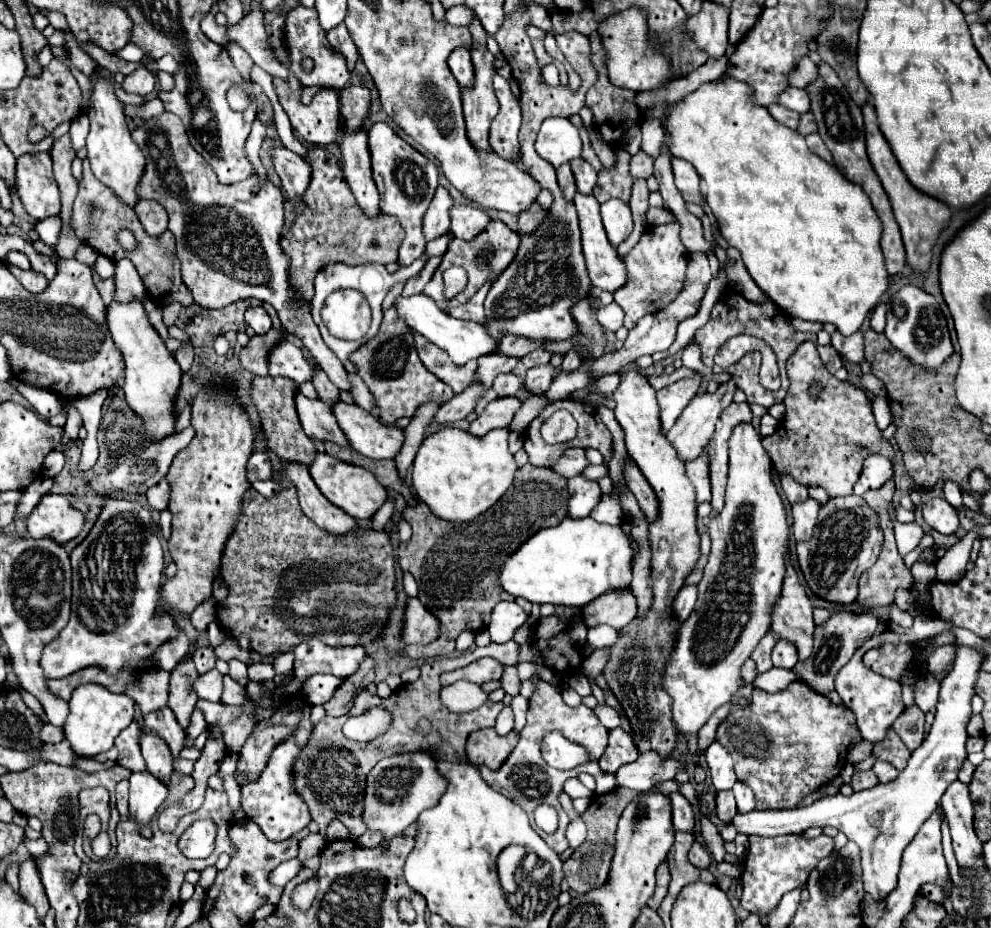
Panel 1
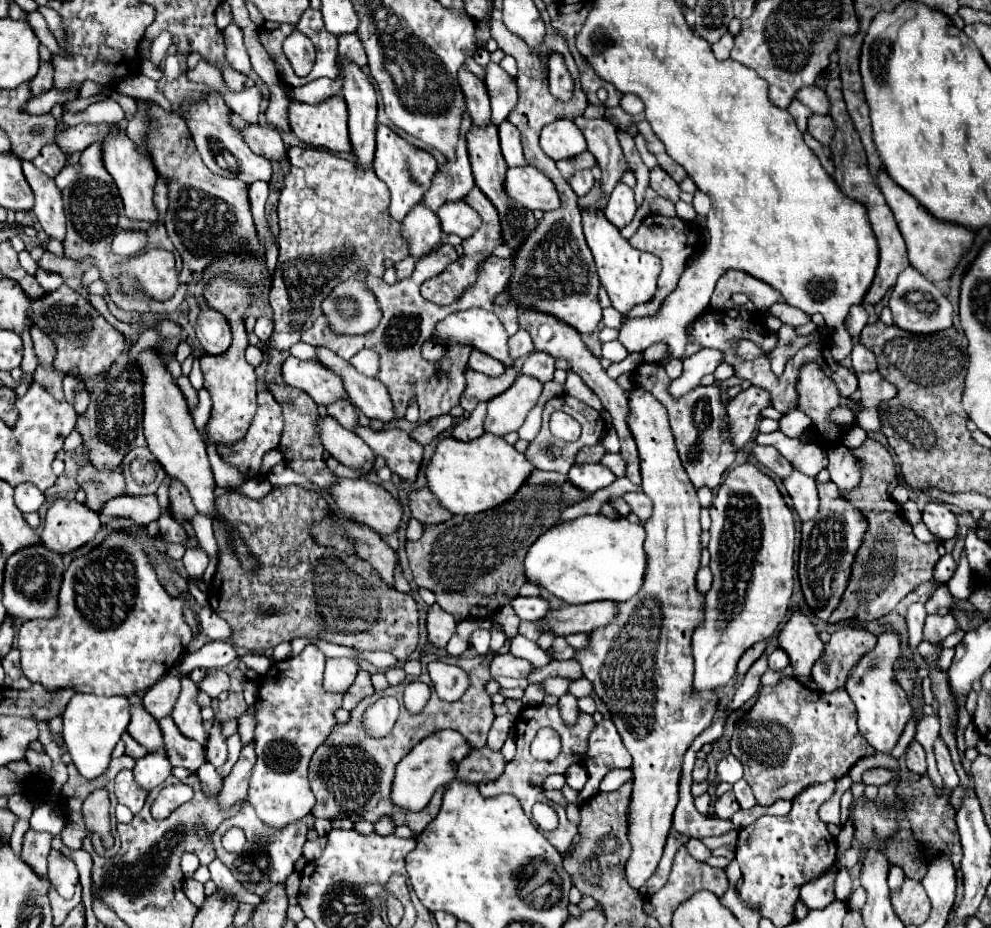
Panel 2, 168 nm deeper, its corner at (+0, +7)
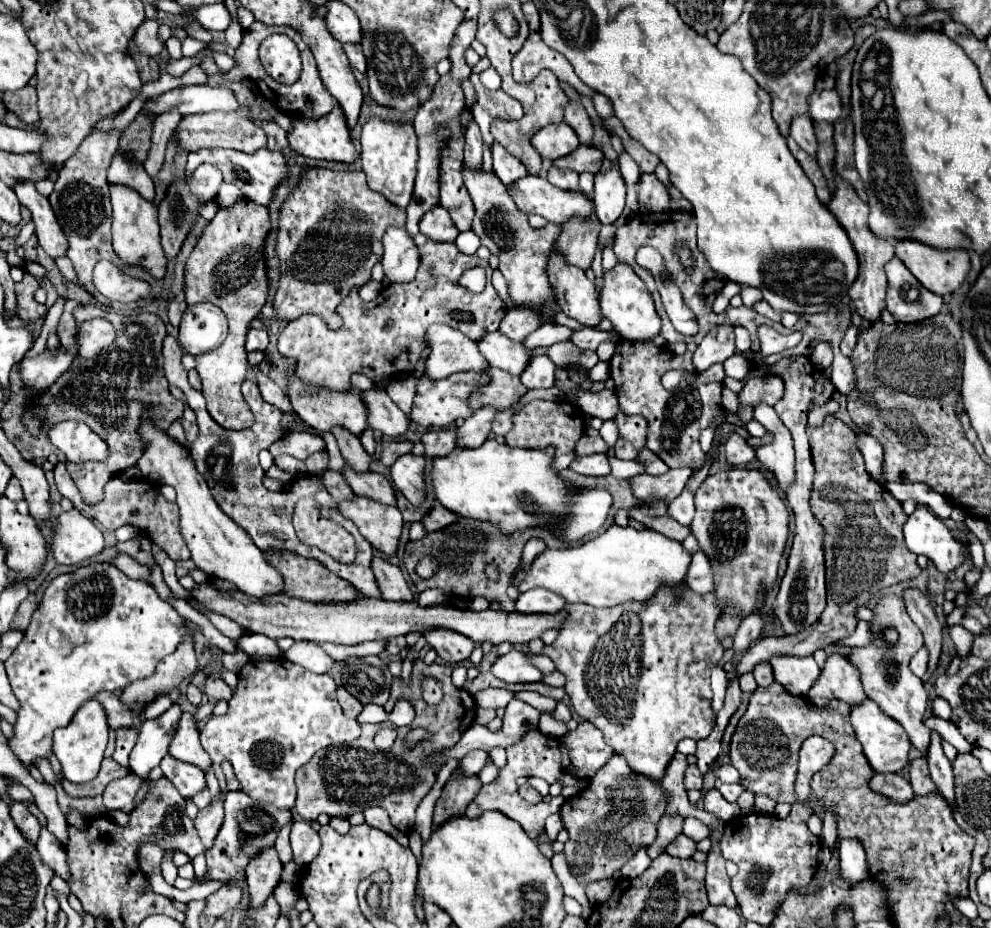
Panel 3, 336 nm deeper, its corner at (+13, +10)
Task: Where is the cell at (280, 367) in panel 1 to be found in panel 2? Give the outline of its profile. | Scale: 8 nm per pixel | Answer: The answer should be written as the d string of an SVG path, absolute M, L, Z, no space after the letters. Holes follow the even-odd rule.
M287 357L281 365L281 373L287 385L307 391L319 405L329 405L335 399L347 397L341 379L319 361L301 361L297 357Z

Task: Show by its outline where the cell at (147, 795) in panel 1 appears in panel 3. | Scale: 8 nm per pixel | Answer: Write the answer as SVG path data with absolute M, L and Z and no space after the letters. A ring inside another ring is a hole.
M174 704L168 712L154 720L144 720L140 728L138 742L130 754L132 772L140 778L146 778L152 768L160 764L160 760L168 754L168 742L172 742L172 734L180 722L180 708Z

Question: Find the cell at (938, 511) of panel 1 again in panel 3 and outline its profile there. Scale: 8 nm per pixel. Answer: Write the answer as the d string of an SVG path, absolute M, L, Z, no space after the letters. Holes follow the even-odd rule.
M918 506L910 516L908 516L908 522L904 524L904 538L906 538L906 544L908 544L908 548L914 552L914 554L922 554L922 556L926 556L934 566L936 566L936 570L938 572L944 572L944 574L948 574L948 572L952 572L952 570L956 570L956 566L962 562L962 550L960 550L960 542L956 542L954 540L954 536L952 536L952 532L944 526L944 522L938 518L938 516L934 516L928 508L924 508L924 506Z

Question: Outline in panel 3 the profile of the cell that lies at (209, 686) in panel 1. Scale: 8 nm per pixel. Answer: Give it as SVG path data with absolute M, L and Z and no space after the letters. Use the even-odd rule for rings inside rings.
M210 674L206 678L206 686L204 686L204 692L216 700L230 700L232 698L232 688L216 674Z

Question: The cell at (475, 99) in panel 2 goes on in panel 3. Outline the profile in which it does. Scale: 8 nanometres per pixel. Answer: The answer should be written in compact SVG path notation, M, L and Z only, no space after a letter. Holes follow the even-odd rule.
M472 120L466 130L466 146L464 146L464 166L470 170L480 170L482 166L482 136L480 128Z

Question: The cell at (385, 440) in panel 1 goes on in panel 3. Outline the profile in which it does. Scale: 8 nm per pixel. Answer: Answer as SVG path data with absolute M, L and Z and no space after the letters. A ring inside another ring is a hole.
M404 454L394 462L392 484L406 496L412 506L420 506L426 500L426 480L424 480L424 456Z

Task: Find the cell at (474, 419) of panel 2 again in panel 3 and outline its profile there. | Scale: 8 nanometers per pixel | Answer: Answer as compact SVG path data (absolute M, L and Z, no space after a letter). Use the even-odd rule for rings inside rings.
M428 430L422 436L422 444L424 444L424 456L428 458L442 458L446 454L450 454L456 448L456 430Z

